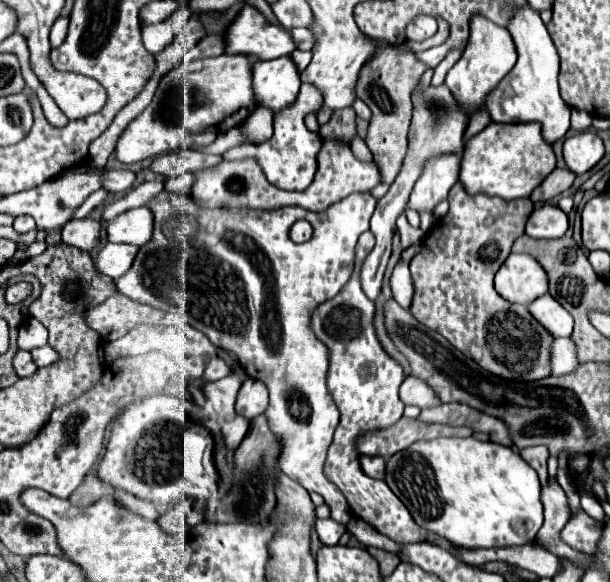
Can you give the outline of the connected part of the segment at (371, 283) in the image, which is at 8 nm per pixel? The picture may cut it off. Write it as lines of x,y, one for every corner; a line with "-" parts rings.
372,250
362,264
360,282
362,282
364,294
370,300
376,300
376,296
380,294
380,284
382,284
388,258
390,258
390,250

